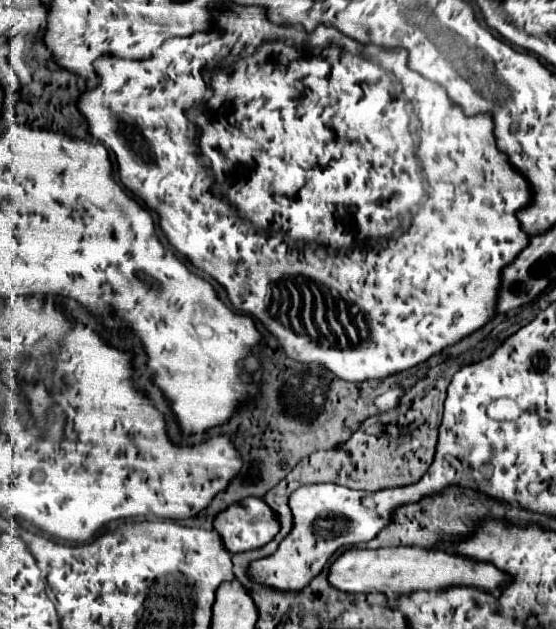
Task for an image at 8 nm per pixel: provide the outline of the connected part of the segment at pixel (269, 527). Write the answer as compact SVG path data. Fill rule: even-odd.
M247 497L247 499L241 499L241 501L229 505L225 511L221 511L213 519L213 529L221 535L221 541L225 543L229 553L239 553L239 551L259 549L261 545L269 543L277 535L279 523L275 519L275 513L265 505L263 499Z

